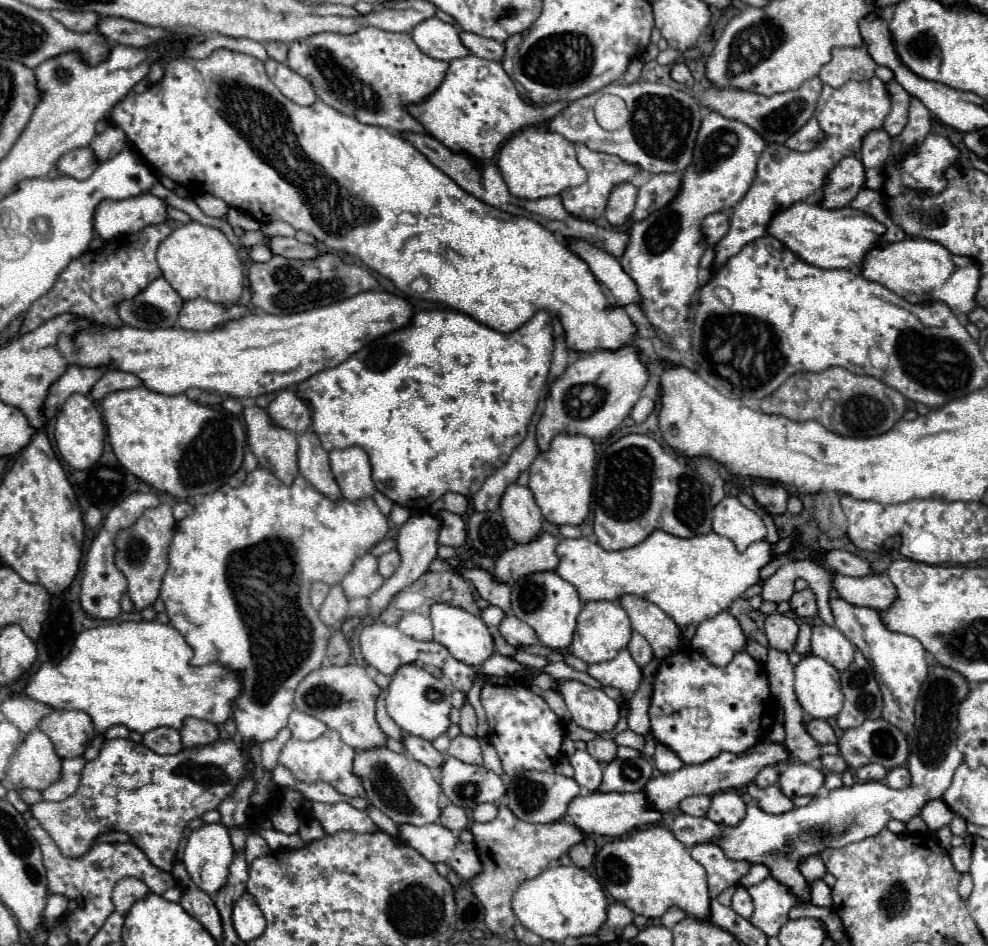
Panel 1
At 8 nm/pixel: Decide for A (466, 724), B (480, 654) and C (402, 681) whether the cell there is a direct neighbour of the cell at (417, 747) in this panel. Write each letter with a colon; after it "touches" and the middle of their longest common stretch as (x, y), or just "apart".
A: apart
B: apart
C: touches (418, 736)

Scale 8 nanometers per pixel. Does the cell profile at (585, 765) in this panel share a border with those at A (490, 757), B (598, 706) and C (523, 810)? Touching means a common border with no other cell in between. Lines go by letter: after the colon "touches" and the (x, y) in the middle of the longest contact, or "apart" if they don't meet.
A: apart
B: apart
C: touches (577, 784)

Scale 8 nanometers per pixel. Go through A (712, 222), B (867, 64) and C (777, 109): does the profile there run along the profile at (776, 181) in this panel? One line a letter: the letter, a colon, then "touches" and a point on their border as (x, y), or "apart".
A: touches (727, 231)
B: touches (848, 81)
C: touches (817, 99)

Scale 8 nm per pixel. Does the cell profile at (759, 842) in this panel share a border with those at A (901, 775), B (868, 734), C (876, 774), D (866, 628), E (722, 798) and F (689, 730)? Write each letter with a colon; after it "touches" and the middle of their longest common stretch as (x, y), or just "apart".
A: touches (897, 788)
B: touches (908, 743)
C: touches (870, 780)
D: touches (917, 697)
E: touches (729, 825)
F: apart

